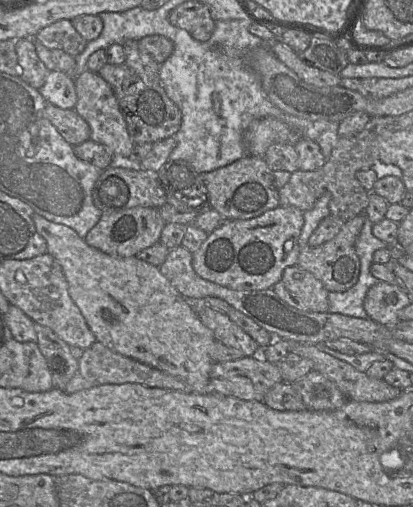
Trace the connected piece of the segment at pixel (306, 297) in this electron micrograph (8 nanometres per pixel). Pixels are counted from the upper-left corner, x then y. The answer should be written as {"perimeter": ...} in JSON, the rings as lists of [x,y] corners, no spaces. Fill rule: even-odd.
{"perimeter":[[[298,265],[286,267],[272,289],[281,300],[296,309],[328,312],[329,291],[312,273]]]}

